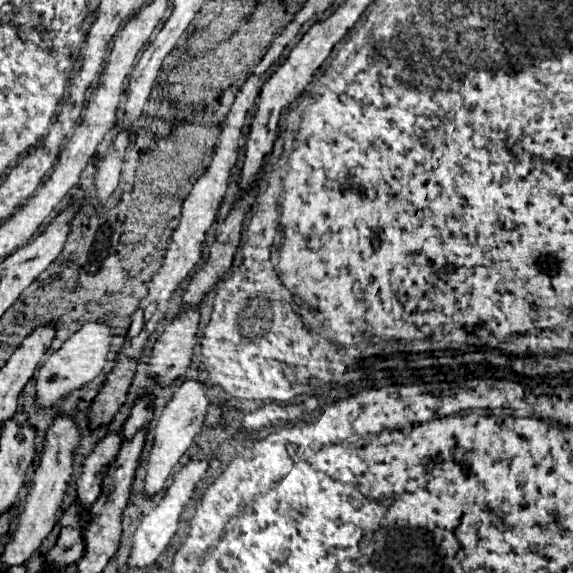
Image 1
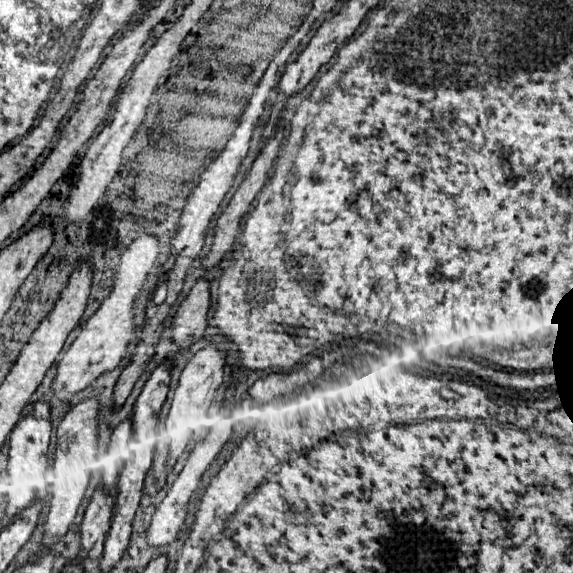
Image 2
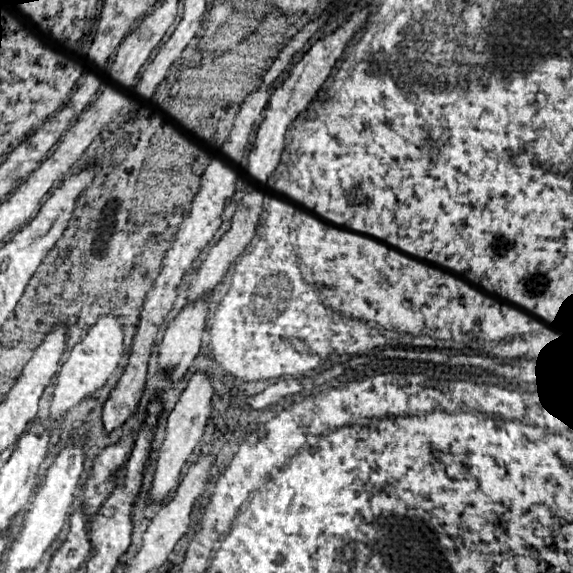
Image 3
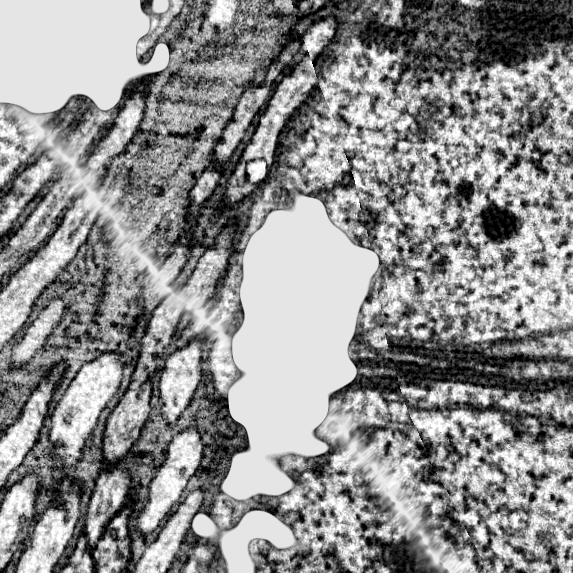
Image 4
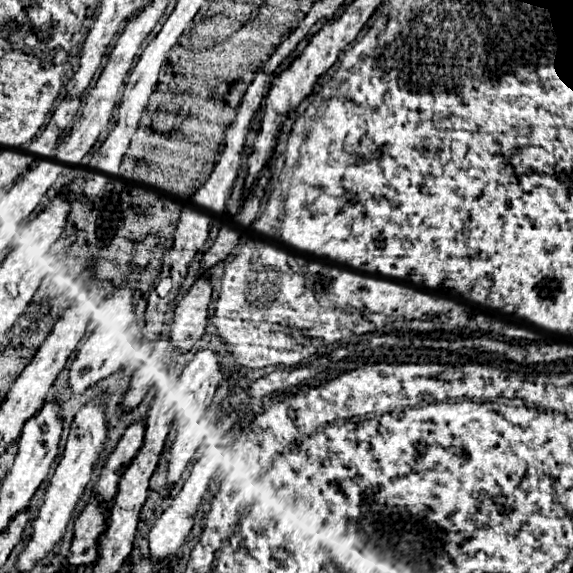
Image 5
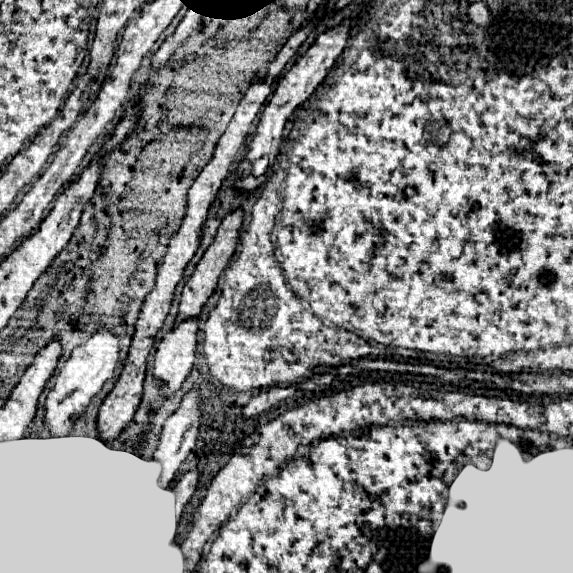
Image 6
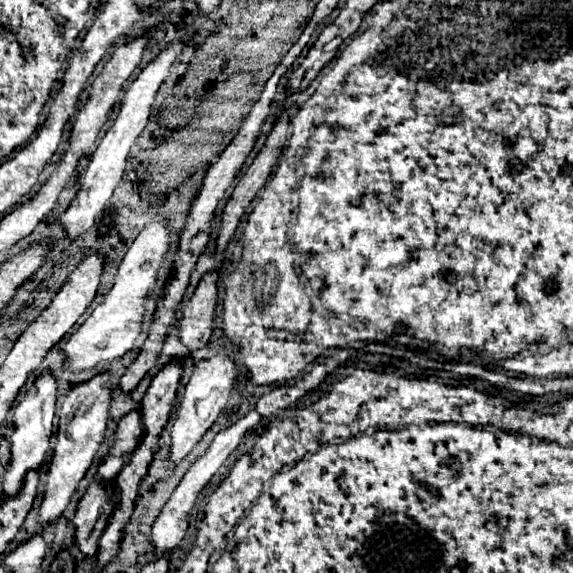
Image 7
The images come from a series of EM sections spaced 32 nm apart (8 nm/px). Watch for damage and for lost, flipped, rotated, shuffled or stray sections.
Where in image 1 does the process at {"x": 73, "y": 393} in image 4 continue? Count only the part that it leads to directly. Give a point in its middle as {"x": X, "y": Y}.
{"x": 81, "y": 359}

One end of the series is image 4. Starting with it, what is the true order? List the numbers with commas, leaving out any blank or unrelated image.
4, 6, 3, 1, 5, 2, 7

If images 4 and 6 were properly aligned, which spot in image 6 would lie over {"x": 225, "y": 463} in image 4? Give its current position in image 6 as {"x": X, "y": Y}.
{"x": 217, "y": 449}

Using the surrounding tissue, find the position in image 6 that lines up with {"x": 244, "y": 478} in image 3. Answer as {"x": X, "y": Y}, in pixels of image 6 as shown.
{"x": 236, "y": 484}

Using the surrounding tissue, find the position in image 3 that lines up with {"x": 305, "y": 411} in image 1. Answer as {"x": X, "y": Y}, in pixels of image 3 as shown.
{"x": 322, "y": 382}

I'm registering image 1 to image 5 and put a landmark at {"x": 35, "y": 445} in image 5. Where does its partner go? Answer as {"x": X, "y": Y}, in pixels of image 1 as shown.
{"x": 14, "y": 441}

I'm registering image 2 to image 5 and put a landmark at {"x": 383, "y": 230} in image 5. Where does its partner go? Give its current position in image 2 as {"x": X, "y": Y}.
{"x": 382, "y": 205}

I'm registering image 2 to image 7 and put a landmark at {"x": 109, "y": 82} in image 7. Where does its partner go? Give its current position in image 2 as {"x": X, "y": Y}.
{"x": 104, "y": 81}

